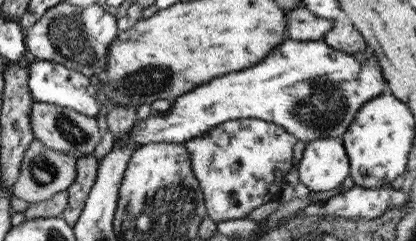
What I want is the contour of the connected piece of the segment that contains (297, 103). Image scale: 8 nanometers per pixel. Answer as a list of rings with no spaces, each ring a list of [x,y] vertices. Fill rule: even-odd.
[[[286,38],[256,65],[212,79],[175,98],[167,112],[151,114],[136,122],[123,138],[115,137],[114,146],[122,141],[135,141],[140,146],[162,142],[185,143],[208,133],[221,123],[246,118],[266,120],[282,126],[288,133],[295,135],[297,140],[305,141],[306,144],[315,139],[340,138],[364,103],[382,95],[385,83],[382,68],[373,52],[365,57],[348,55],[347,52],[330,47],[323,40],[294,41]]]

